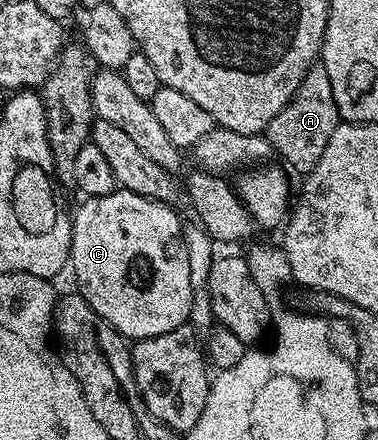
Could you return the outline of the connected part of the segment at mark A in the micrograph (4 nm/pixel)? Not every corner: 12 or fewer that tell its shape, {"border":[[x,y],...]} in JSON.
{"border":[[313,64],[263,136],[306,176],[341,121]]}

